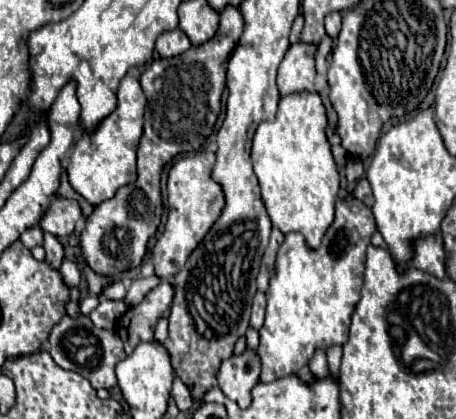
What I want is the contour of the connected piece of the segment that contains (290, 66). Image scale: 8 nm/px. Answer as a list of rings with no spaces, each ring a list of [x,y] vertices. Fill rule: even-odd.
[[[297,41],[289,45],[277,73],[277,85],[281,95],[293,91],[315,91],[315,43]]]

